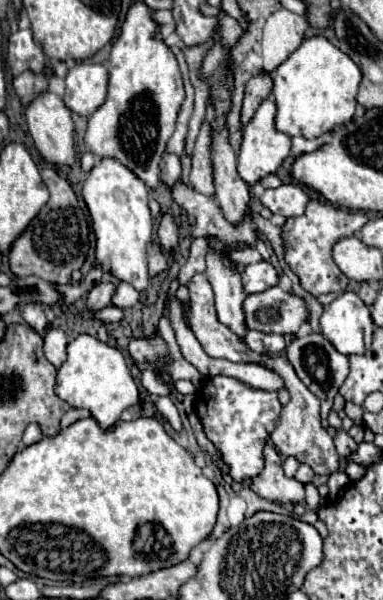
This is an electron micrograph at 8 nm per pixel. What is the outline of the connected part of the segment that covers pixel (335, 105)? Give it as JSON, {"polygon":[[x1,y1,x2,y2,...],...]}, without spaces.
{"polygon":[[305,38,303,44,273,72,273,94,277,104,275,128,287,136,315,138,353,118,355,96,361,84,357,64,335,48,327,38]]}

